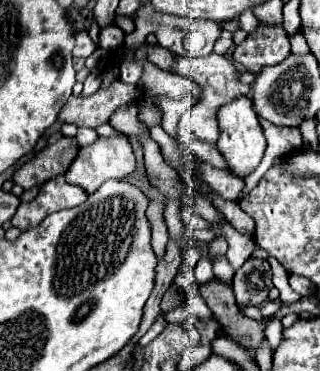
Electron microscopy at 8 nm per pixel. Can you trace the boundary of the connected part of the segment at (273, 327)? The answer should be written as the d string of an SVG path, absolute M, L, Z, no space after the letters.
M273 318L273 320L269 322L269 326L265 328L265 336L267 336L267 340L269 340L269 344L271 344L273 350L275 350L275 348L279 346L279 342L281 342L281 332L283 332L281 318Z

